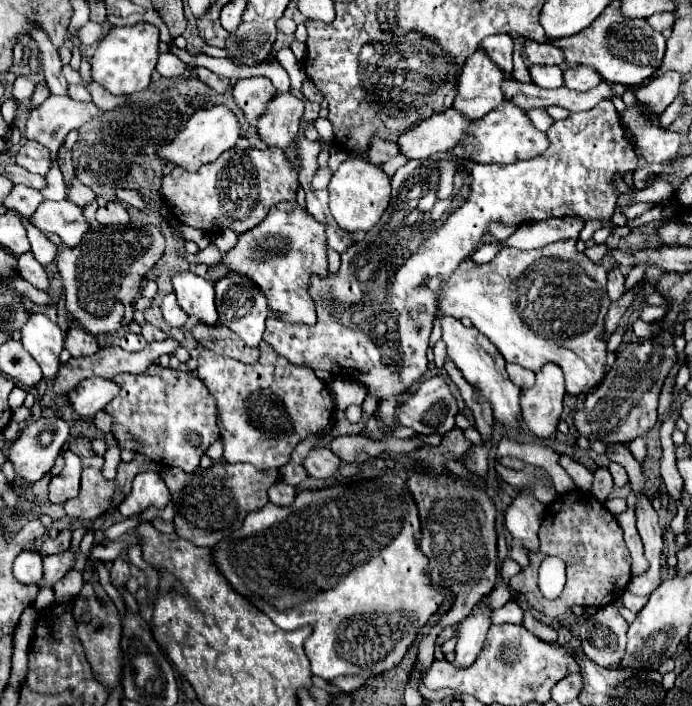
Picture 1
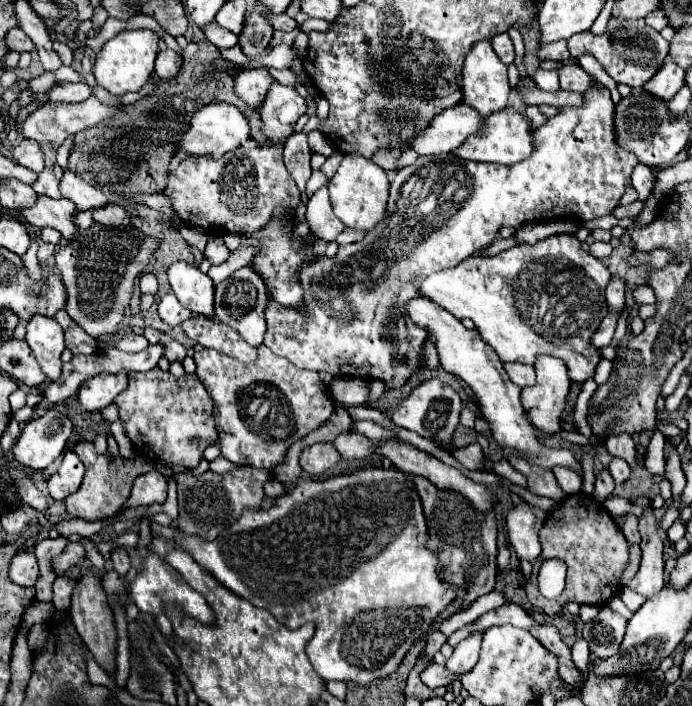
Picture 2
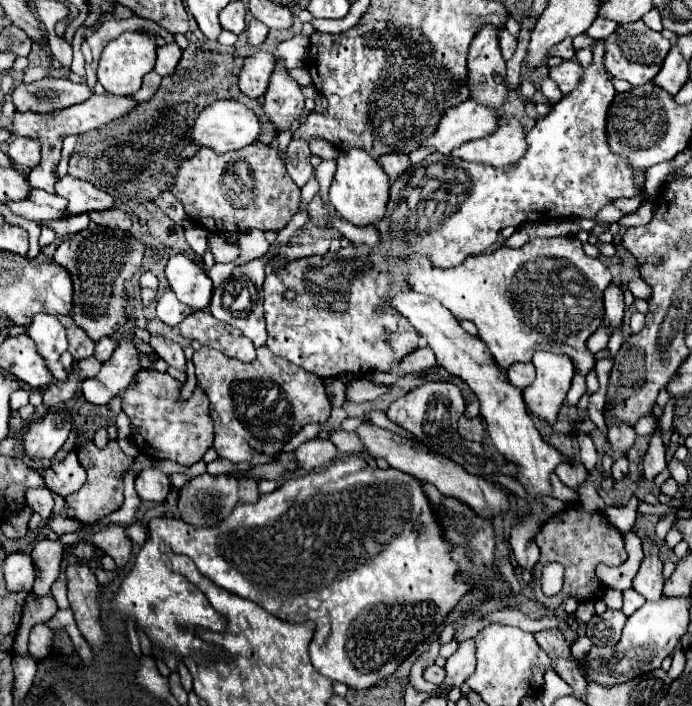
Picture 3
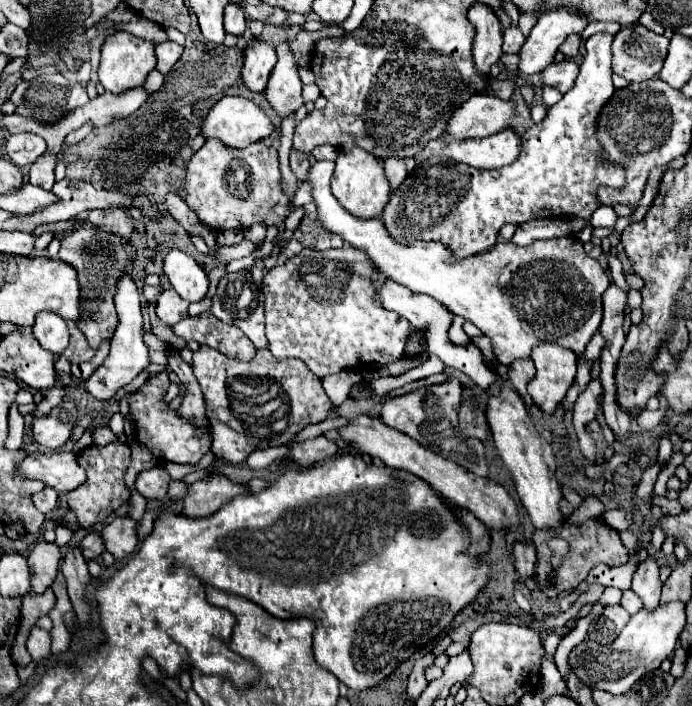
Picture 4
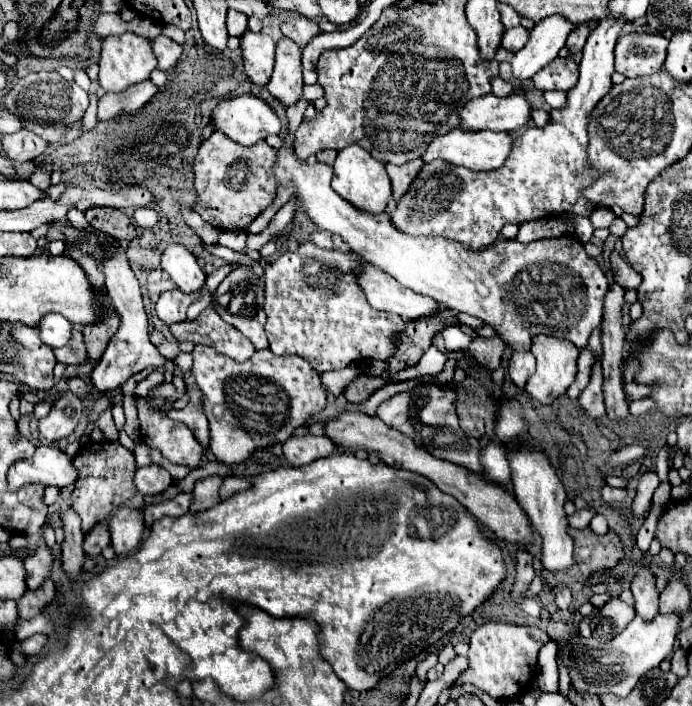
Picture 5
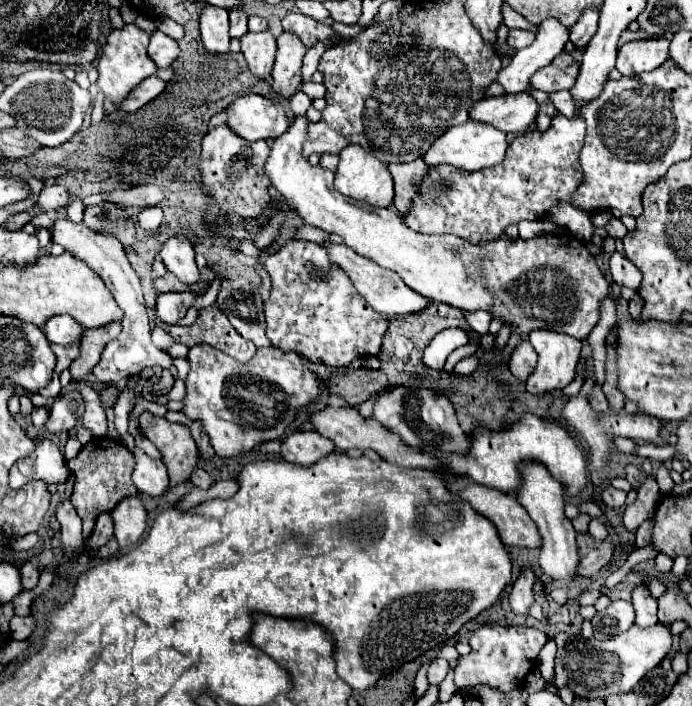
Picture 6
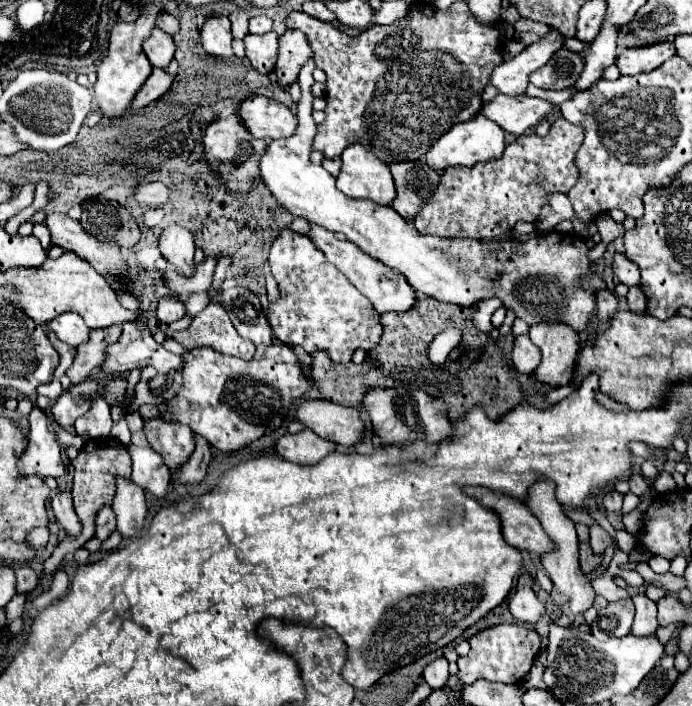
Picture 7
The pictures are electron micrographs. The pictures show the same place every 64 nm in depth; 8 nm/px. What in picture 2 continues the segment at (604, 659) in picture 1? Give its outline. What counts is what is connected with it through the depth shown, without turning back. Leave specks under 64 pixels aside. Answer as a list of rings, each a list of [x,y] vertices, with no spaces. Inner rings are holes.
[[[604,606],[598,616],[584,624],[582,638],[588,642],[590,656],[610,658],[618,654],[626,632],[626,618],[608,606]]]

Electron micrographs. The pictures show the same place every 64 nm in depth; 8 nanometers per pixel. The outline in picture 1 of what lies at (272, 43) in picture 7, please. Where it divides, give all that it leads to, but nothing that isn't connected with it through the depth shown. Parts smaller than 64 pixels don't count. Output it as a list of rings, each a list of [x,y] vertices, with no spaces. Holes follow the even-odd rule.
[[[248,78],[240,80],[232,88],[234,102],[244,112],[248,124],[256,124],[260,116],[264,116],[268,104],[276,98],[276,88],[268,82],[268,78]]]

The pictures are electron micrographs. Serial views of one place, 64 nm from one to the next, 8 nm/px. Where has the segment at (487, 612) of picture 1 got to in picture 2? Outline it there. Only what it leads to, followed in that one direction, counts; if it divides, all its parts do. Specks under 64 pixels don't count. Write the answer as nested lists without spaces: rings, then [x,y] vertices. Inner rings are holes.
[[[478,630],[478,632],[472,632],[468,638],[464,638],[454,648],[452,658],[446,660],[446,668],[454,674],[464,674],[464,672],[472,670],[472,666],[476,666],[476,662],[478,662],[482,636],[484,636],[484,630]]]

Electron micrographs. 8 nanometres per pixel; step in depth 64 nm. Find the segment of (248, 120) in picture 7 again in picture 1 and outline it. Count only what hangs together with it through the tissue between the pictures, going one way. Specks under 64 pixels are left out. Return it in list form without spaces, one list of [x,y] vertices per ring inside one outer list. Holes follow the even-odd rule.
[[[214,106],[208,110],[194,112],[188,118],[186,126],[174,136],[174,140],[156,150],[156,156],[174,166],[182,166],[184,170],[198,170],[202,164],[214,162],[224,150],[230,150],[238,138],[240,138],[240,126],[236,116],[226,106]]]

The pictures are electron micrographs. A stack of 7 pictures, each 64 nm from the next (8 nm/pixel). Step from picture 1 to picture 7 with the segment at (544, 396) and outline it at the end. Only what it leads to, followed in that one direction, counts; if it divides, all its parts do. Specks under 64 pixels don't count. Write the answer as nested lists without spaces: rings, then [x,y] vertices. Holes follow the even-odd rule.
[[[542,322],[530,328],[530,340],[542,352],[542,362],[534,370],[532,380],[554,388],[570,384],[580,350],[580,336],[564,324]]]

